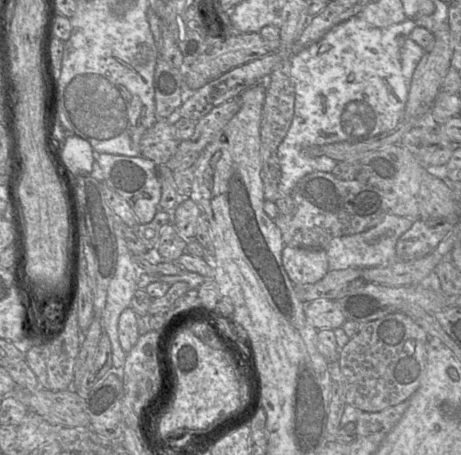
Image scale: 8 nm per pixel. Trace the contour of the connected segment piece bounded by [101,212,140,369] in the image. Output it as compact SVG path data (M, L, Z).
M113 212L113 228L119 244L119 255L117 259L116 272L109 284L107 301L101 317L101 326L103 331L108 335L111 342L112 361L114 369L122 369L126 352L123 350L118 338L118 320L121 313L130 307L134 293L139 289L138 280L140 276L140 267L136 262L135 256L129 251L125 244L125 230L132 227L127 226L122 219Z

